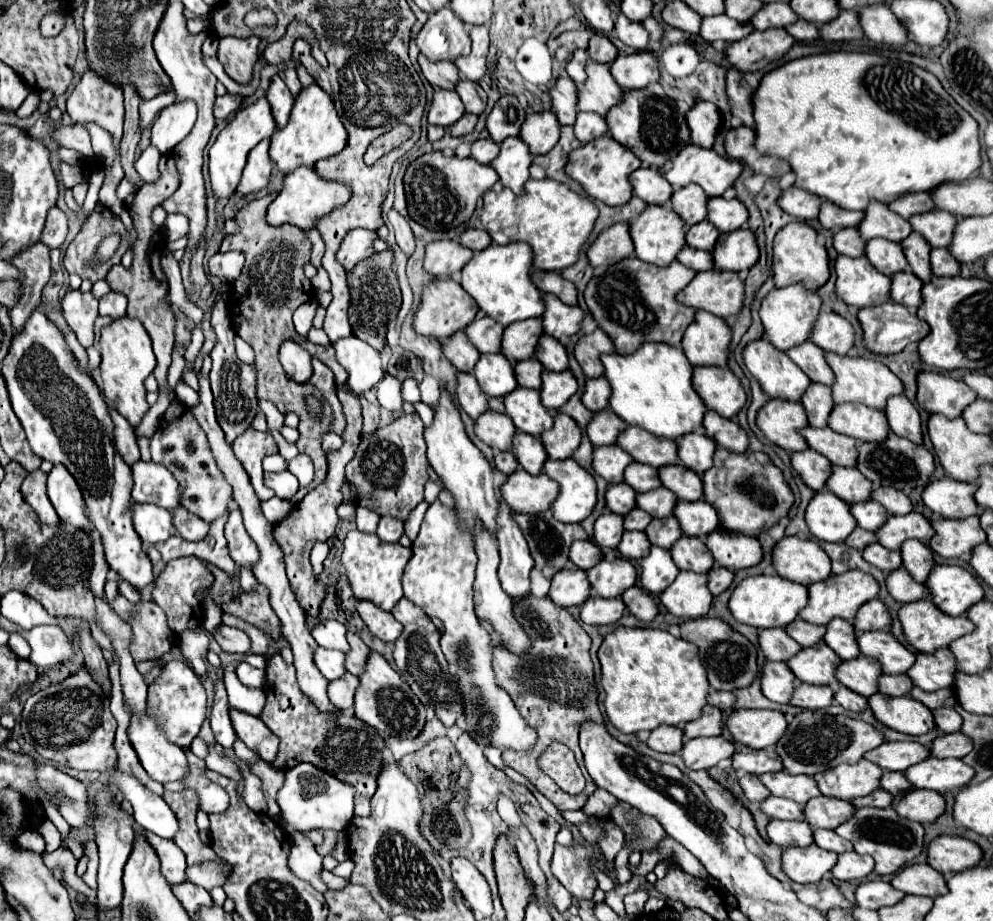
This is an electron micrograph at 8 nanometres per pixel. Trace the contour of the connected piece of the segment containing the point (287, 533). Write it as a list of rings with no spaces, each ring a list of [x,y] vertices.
[[[339,392],[339,400],[343,404],[343,414],[347,420],[347,428],[343,432],[343,446],[339,450],[327,452],[327,462],[329,462],[329,472],[323,484],[319,484],[317,488],[313,488],[289,514],[289,518],[285,518],[283,522],[275,524],[273,534],[275,540],[279,542],[279,546],[285,552],[285,564],[287,564],[287,576],[291,582],[293,592],[297,594],[299,604],[305,608],[307,614],[317,616],[319,612],[319,604],[325,596],[325,586],[319,584],[319,580],[313,576],[311,572],[311,564],[309,564],[309,554],[311,548],[317,542],[327,542],[329,538],[333,538],[335,528],[337,528],[337,506],[343,502],[341,496],[341,484],[345,482],[345,464],[353,460],[355,456],[355,448],[359,446],[361,440],[361,404],[359,398],[355,394],[347,394],[347,392]]]

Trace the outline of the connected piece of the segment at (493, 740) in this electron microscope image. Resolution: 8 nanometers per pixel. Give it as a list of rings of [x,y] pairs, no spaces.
[[[439,500],[433,502],[411,548],[413,556],[405,566],[403,592],[405,598],[415,602],[425,614],[431,614],[443,622],[441,650],[449,662],[449,674],[459,680],[469,736],[481,746],[495,746],[499,750],[511,748],[521,752],[531,750],[535,746],[537,732],[523,720],[511,696],[495,684],[493,638],[473,612],[473,580],[477,566],[474,542],[459,528],[455,510],[443,506]]]

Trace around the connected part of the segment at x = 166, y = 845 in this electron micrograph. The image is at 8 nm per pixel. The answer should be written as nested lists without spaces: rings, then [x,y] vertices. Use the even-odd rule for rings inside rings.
[[[143,828],[135,830],[139,836],[143,836],[147,842],[151,842],[151,846],[155,848],[155,854],[159,854],[161,860],[161,872],[165,876],[167,882],[185,882],[185,854],[183,850],[173,842],[173,840],[163,840],[155,834],[147,834]]]

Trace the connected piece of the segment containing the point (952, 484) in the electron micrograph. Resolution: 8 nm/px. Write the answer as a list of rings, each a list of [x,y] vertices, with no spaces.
[[[941,478],[923,490],[923,502],[931,512],[943,518],[969,518],[977,510],[977,504],[973,500],[975,490],[977,484]]]

